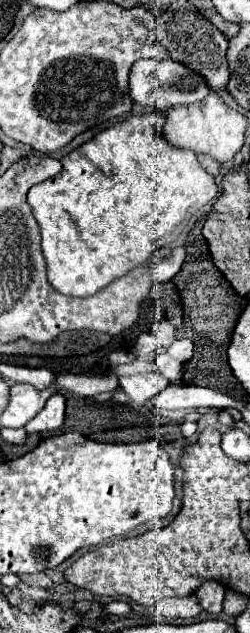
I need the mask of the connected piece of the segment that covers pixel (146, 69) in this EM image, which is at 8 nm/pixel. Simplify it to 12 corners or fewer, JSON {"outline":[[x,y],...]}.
{"outline":[[140,60],[130,72],[136,104],[168,110],[210,94],[188,66]]}

